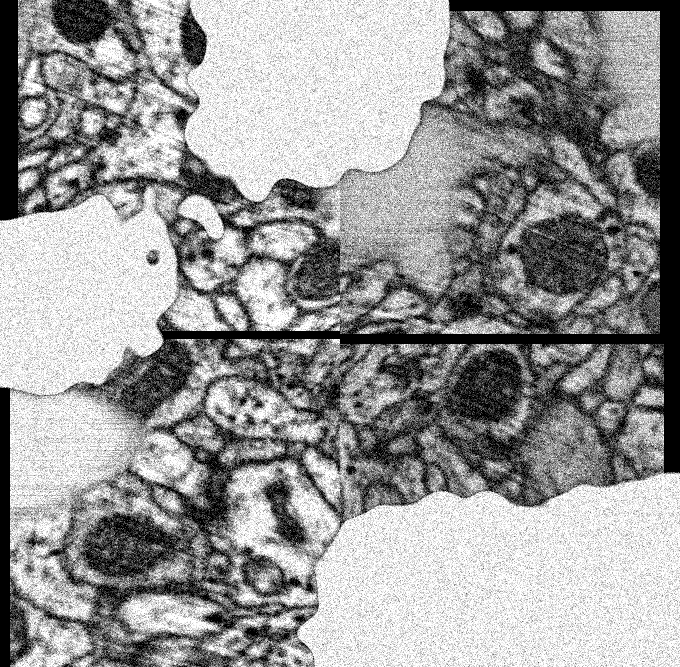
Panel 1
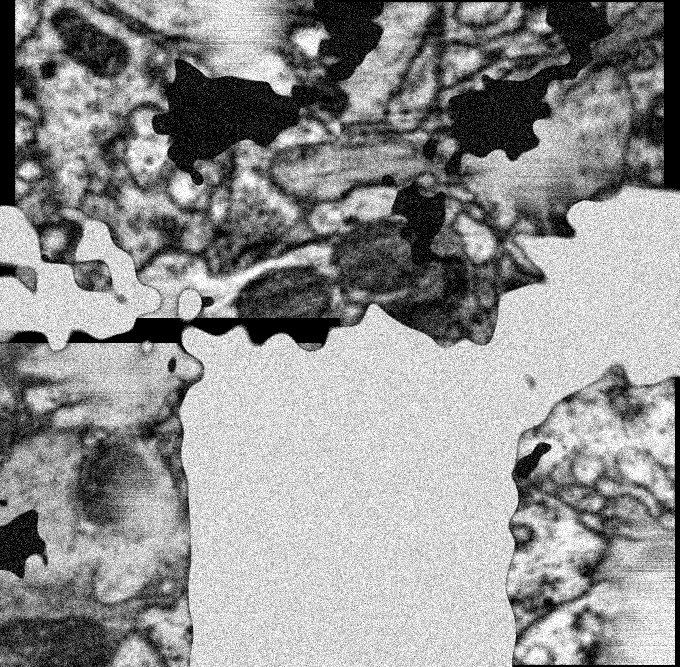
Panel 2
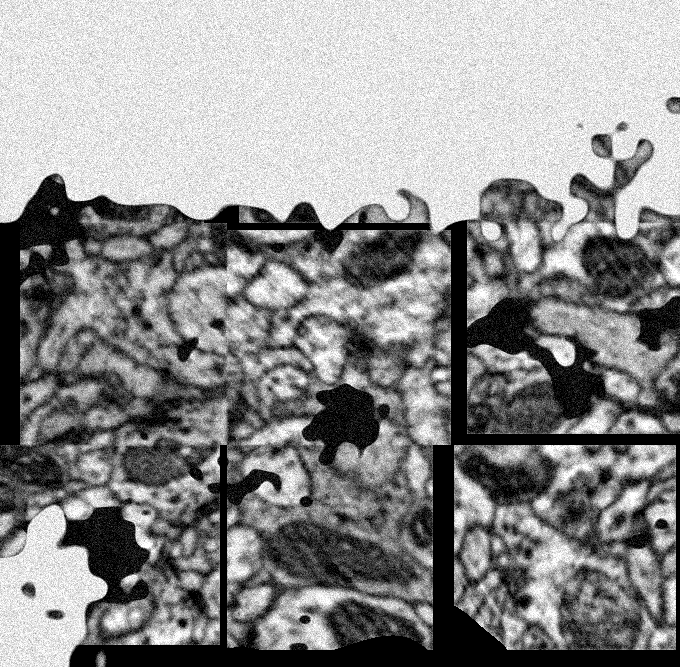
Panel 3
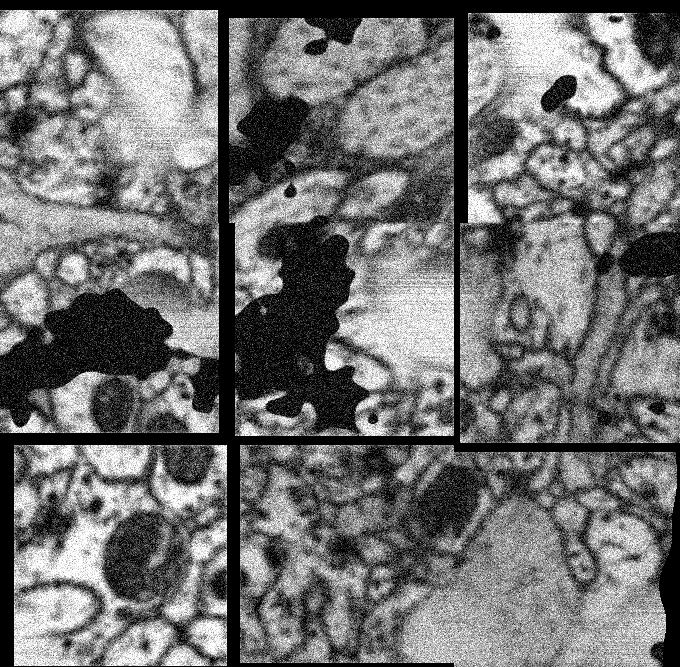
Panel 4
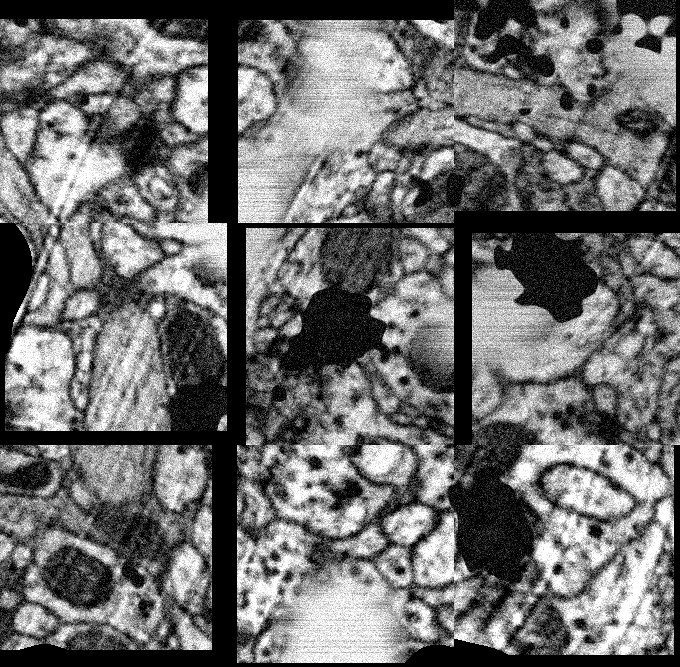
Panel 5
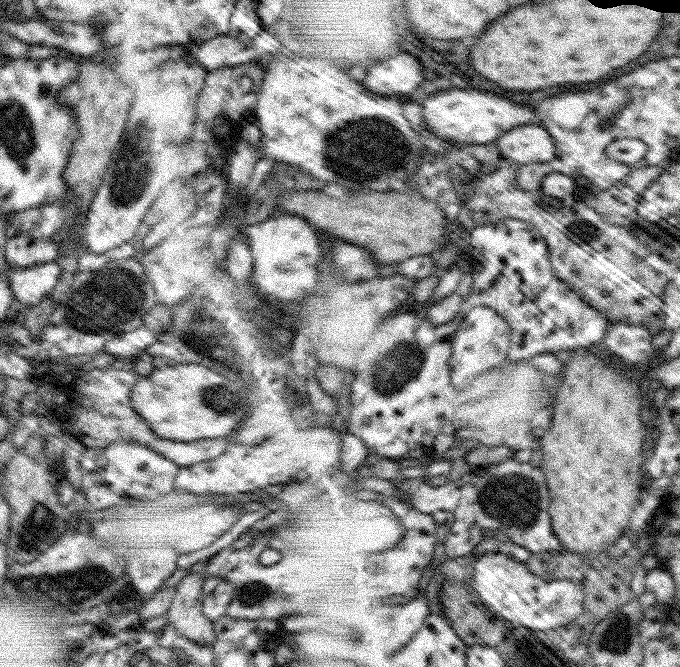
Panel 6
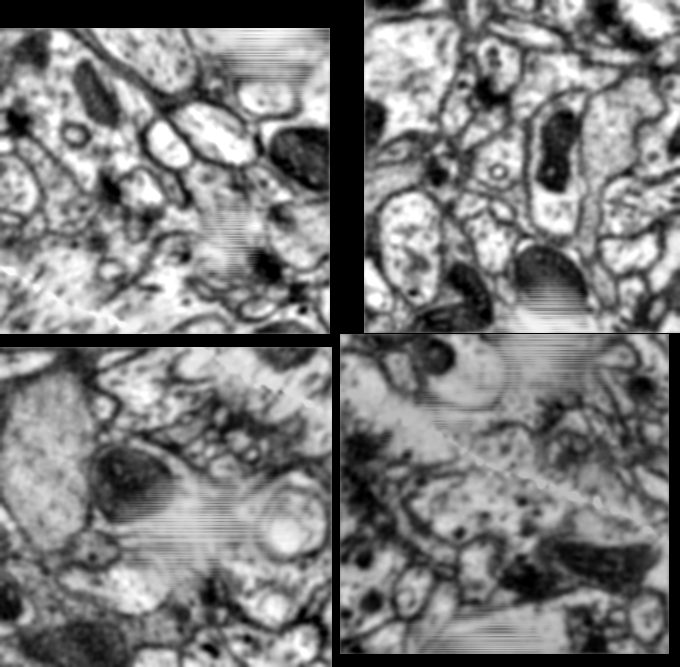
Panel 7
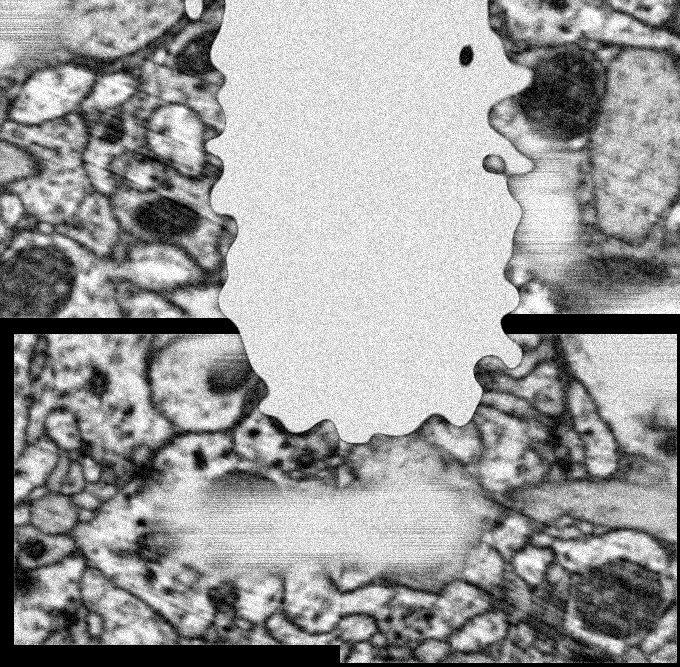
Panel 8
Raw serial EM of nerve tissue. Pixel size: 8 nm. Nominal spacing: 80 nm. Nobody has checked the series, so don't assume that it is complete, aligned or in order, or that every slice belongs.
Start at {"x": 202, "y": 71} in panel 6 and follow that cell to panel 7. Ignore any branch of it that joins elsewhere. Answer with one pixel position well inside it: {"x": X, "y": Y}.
{"x": 546, "y": 75}

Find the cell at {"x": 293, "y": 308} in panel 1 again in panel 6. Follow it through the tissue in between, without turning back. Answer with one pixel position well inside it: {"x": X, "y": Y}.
{"x": 275, "y": 591}

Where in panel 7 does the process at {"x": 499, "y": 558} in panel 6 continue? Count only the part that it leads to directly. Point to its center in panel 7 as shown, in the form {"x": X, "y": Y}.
{"x": 137, "y": 584}

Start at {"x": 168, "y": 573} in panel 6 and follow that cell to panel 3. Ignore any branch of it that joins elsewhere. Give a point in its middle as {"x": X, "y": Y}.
{"x": 617, "y": 521}

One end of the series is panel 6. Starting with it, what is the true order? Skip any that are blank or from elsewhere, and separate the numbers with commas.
6, 7, 3, 2, 8, 5, 4, 1

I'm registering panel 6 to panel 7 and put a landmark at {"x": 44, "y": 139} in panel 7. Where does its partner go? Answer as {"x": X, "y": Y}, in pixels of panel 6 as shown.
{"x": 659, "y": 154}

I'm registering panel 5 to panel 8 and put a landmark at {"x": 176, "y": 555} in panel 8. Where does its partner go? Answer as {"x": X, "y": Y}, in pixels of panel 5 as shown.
{"x": 563, "y": 497}

